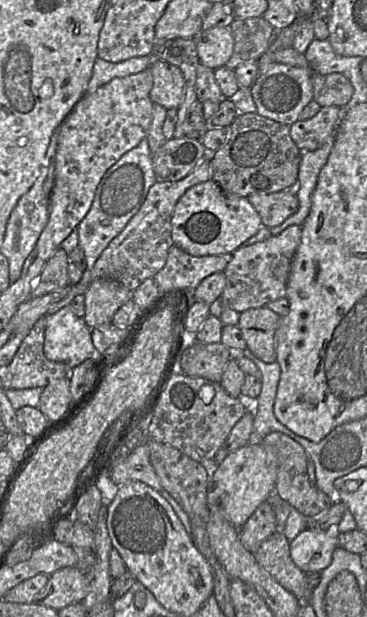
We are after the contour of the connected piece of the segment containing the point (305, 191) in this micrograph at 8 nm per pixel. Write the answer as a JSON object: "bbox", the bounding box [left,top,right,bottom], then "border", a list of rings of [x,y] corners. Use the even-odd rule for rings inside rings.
{"bbox":[270,136,334,235],"border":[[[331,136],[319,149],[302,153],[298,180],[294,185],[294,193],[299,201],[298,210],[280,225],[270,228],[272,235],[280,234],[288,226],[301,226],[303,224],[310,211],[311,196],[315,189],[318,175],[328,160],[333,144],[334,136]]]}

